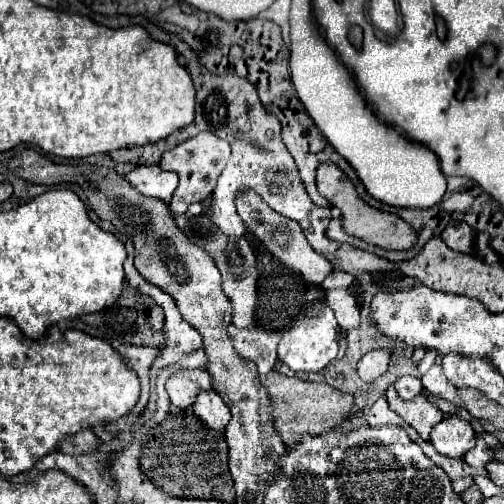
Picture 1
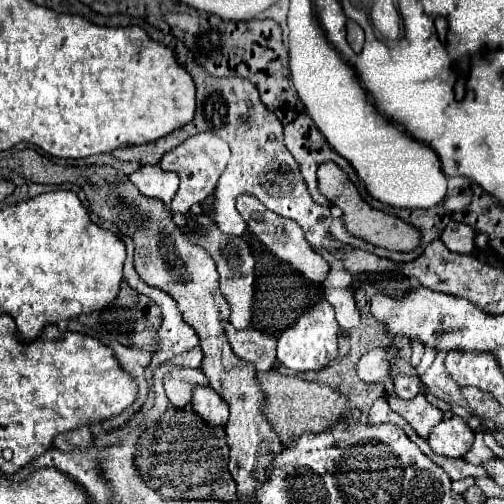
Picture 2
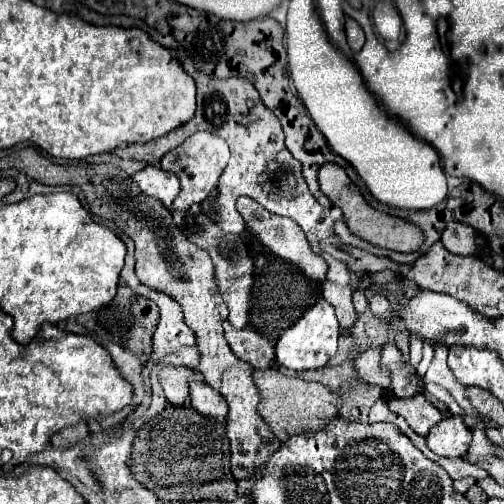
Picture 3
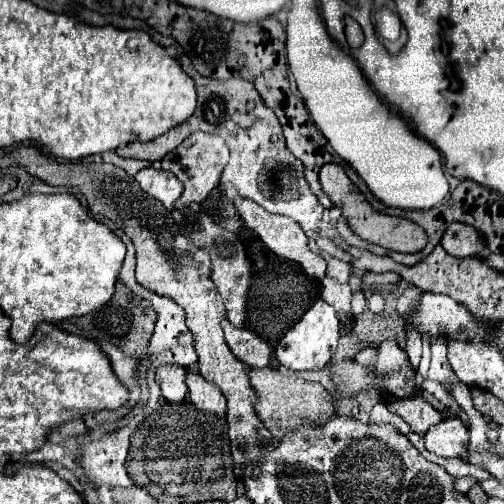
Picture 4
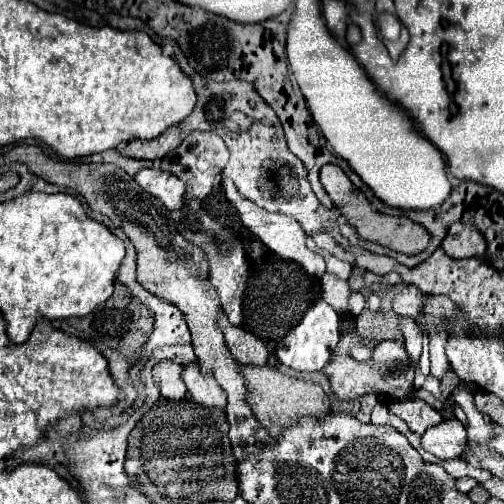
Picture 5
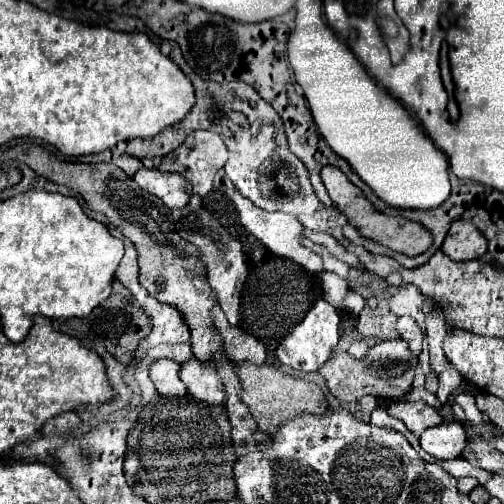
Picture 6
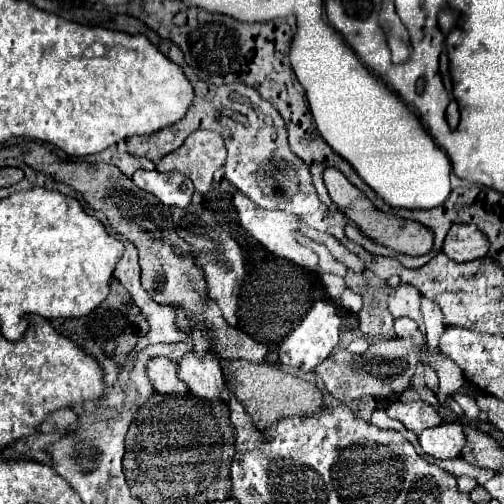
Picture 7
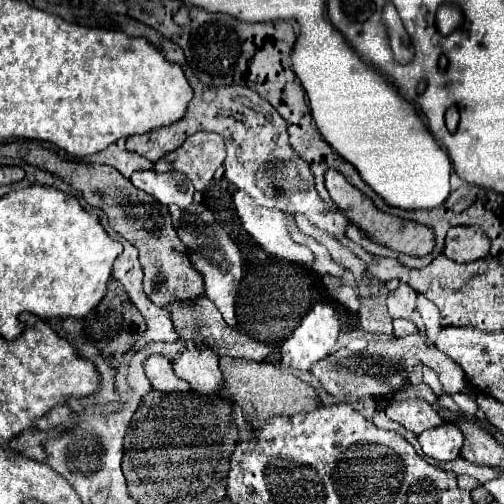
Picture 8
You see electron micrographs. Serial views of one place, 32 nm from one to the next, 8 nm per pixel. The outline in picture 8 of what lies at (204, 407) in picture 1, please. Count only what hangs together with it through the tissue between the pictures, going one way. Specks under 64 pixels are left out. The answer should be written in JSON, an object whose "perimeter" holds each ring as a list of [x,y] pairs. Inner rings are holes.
{"perimeter":[[[188,344],[188,348],[174,360],[174,372],[178,378],[186,380],[198,394],[212,396],[222,388],[218,356],[212,348],[198,350],[194,344]]]}

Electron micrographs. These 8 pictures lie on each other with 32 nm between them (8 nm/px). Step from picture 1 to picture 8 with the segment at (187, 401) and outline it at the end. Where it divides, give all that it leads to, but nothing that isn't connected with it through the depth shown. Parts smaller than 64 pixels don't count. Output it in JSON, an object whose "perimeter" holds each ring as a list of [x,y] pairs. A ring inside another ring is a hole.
{"perimeter":[[[158,354],[150,356],[144,364],[144,370],[154,390],[160,390],[160,392],[188,392],[190,390],[190,386],[174,374],[172,362],[164,356],[158,356]]]}

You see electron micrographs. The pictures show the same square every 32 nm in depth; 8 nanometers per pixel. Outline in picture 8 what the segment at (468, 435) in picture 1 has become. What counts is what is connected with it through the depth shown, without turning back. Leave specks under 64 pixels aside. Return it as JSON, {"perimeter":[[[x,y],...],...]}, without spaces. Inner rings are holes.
{"perimeter":[[[442,424],[438,428],[424,430],[418,436],[422,452],[436,460],[452,460],[460,456],[464,436],[456,424]]]}

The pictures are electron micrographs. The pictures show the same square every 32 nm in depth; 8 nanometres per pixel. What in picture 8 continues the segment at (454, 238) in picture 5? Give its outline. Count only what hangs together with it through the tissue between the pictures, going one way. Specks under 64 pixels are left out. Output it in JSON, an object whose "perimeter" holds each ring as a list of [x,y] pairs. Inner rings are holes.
{"perimeter":[[[454,226],[446,234],[444,254],[454,262],[474,262],[488,256],[490,240],[478,226]]]}

